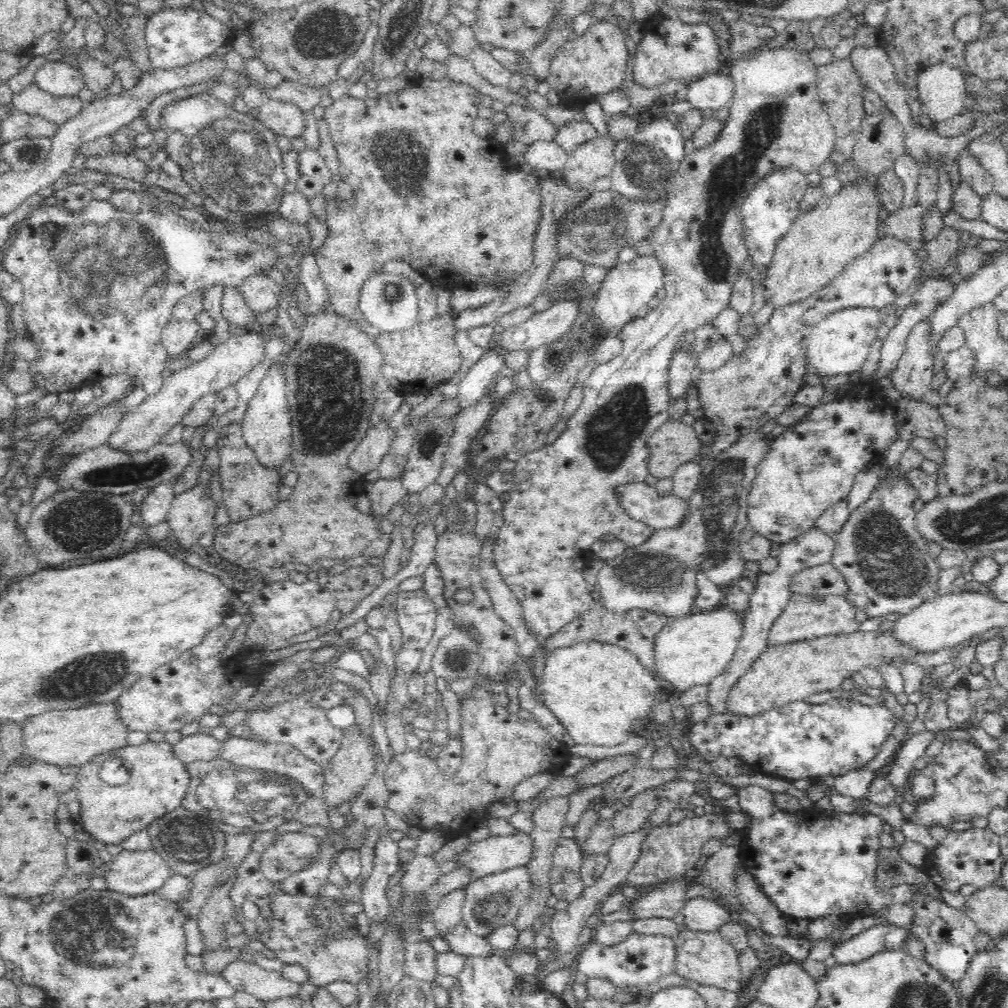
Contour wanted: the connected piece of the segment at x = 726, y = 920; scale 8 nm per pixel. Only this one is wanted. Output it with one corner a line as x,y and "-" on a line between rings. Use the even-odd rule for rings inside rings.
705,897
688,899
680,912
684,915
683,922
687,928
700,932
716,932
735,921
729,907

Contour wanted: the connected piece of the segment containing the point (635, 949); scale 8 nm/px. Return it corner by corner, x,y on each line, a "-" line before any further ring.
630,932
616,946
600,946
590,942
578,954
573,970
584,973
588,978
608,978
618,985
620,991
644,990
648,992
651,982
658,980
661,976
673,973
674,945
672,937
662,935
638,936

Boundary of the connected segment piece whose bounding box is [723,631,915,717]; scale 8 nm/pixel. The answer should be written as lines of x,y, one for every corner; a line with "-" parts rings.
856,632
805,638
768,645
736,680
723,702
725,712
738,716
756,716
786,703
815,697
817,692
835,691
844,679
862,666
879,669
896,656
915,654
899,645
890,632

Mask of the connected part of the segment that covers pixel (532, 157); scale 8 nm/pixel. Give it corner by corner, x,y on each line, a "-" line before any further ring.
536,141
530,143
524,152
526,161
535,169
544,168
556,174
564,168
568,155
558,141

